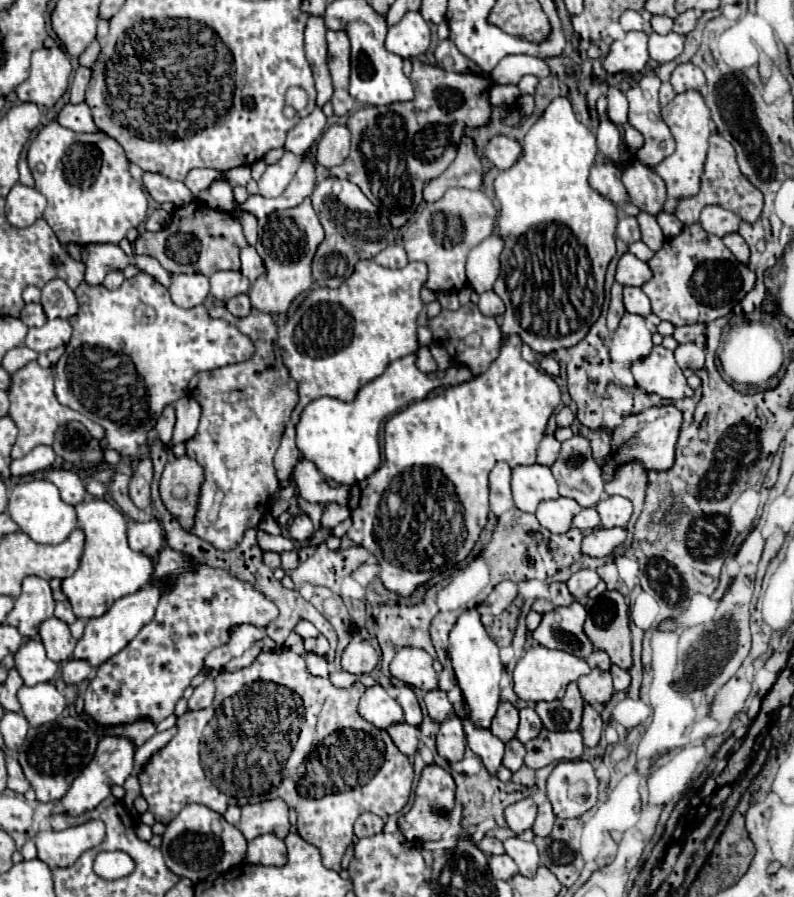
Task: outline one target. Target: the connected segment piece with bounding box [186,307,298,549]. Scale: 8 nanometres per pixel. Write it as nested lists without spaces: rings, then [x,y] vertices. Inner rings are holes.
[[[214,307],[210,309],[210,315],[230,321],[240,331],[254,335],[254,347],[256,347],[256,353],[248,361],[218,367],[212,371],[202,371],[190,379],[190,387],[188,387],[190,395],[202,407],[202,417],[200,417],[196,435],[192,437],[192,441],[186,441],[186,455],[196,459],[204,467],[204,477],[206,477],[204,487],[200,491],[200,503],[198,503],[198,513],[196,513],[196,523],[192,533],[212,543],[218,549],[232,549],[236,547],[236,543],[240,543],[244,531],[250,527],[258,527],[260,519],[270,511],[272,495],[280,487],[272,459],[276,449],[280,447],[284,427],[288,425],[290,415],[298,403],[298,391],[296,391],[296,381],[290,377],[283,365],[282,357],[278,354],[278,360],[276,359],[274,352],[276,323],[272,315],[252,309],[248,317],[238,319],[226,307]]]

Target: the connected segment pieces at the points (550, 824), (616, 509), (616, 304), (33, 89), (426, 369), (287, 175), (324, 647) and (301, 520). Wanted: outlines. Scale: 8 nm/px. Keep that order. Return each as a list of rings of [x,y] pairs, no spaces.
[[[546,801],[538,807],[538,817],[536,817],[536,823],[534,823],[532,831],[538,837],[548,837],[554,829],[554,823],[556,823],[556,815],[552,811],[552,805]]]
[[[610,497],[606,501],[600,501],[596,505],[596,511],[600,513],[602,519],[602,527],[610,529],[610,527],[626,527],[626,523],[632,517],[632,503],[624,497]]]
[[[614,283],[612,287],[612,301],[610,301],[610,309],[608,309],[608,329],[610,331],[616,331],[622,315],[626,313],[624,309],[624,303],[622,303],[622,285],[620,283]]]
[[[60,47],[38,49],[32,53],[30,77],[16,87],[16,95],[22,103],[36,103],[46,109],[54,107],[68,89],[70,73],[70,59]]]
[[[420,347],[418,349],[418,363],[416,365],[418,365],[418,369],[422,373],[434,373],[434,371],[438,371],[438,365],[436,365],[434,357],[430,355],[428,347]]]
[[[290,151],[284,153],[284,157],[280,159],[280,163],[276,165],[268,165],[264,175],[258,179],[258,189],[262,197],[278,197],[288,183],[292,181],[292,177],[296,175],[298,167],[300,167],[302,157],[294,155]]]
[[[318,635],[316,639],[306,639],[304,641],[304,647],[310,649],[310,651],[314,651],[314,653],[318,653],[318,655],[326,655],[328,649],[330,649],[328,639],[324,635]]]
[[[300,513],[298,517],[292,519],[292,523],[290,523],[290,537],[292,537],[294,541],[306,543],[312,535],[314,535],[314,525],[312,525],[312,521],[310,521],[308,515]]]

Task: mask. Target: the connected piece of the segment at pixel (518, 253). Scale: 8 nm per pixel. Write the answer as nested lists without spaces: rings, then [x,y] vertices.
[[[558,97],[554,99],[548,109],[544,111],[544,115],[532,125],[532,129],[526,133],[526,137],[522,139],[522,147],[524,147],[524,155],[506,171],[502,171],[496,181],[494,181],[494,191],[496,191],[496,199],[500,201],[500,217],[498,217],[498,235],[504,241],[504,251],[500,255],[500,277],[494,283],[494,293],[504,301],[506,311],[504,311],[504,323],[502,323],[502,331],[508,333],[518,333],[522,337],[522,341],[536,353],[542,355],[550,355],[562,347],[574,347],[576,343],[580,343],[586,333],[590,331],[590,327],[596,323],[596,319],[600,317],[600,309],[604,303],[604,275],[608,269],[608,263],[612,261],[612,257],[616,255],[616,245],[614,245],[614,235],[616,235],[616,207],[614,203],[606,201],[600,193],[596,193],[590,185],[588,185],[588,173],[590,167],[596,161],[596,137],[590,133],[590,129],[586,125],[582,125],[568,99]]]

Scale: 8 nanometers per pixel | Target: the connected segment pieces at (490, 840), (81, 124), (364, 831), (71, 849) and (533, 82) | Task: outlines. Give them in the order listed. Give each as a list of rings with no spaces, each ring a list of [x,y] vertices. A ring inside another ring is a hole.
[[[484,837],[480,843],[478,843],[478,847],[486,853],[486,855],[504,855],[506,851],[504,851],[504,845],[498,841],[498,839],[494,839],[494,837]]]
[[[86,103],[64,105],[64,109],[58,113],[58,123],[72,131],[96,131],[96,125],[90,115],[90,107]]]
[[[362,813],[358,819],[356,819],[356,825],[354,825],[354,835],[356,837],[368,837],[368,835],[376,835],[380,833],[384,827],[384,821],[374,815],[374,813]]]
[[[88,821],[80,827],[64,831],[40,831],[36,835],[38,859],[48,867],[70,867],[90,847],[96,847],[104,837],[104,823]]]
[[[524,75],[524,77],[520,79],[520,83],[518,83],[518,89],[520,89],[520,93],[534,95],[536,85],[538,85],[538,77],[534,77],[534,75]]]

